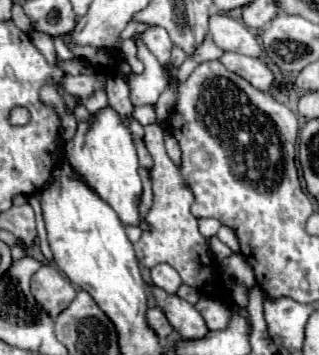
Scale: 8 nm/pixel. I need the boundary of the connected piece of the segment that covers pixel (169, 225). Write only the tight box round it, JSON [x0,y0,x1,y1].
[134,124,218,290]

